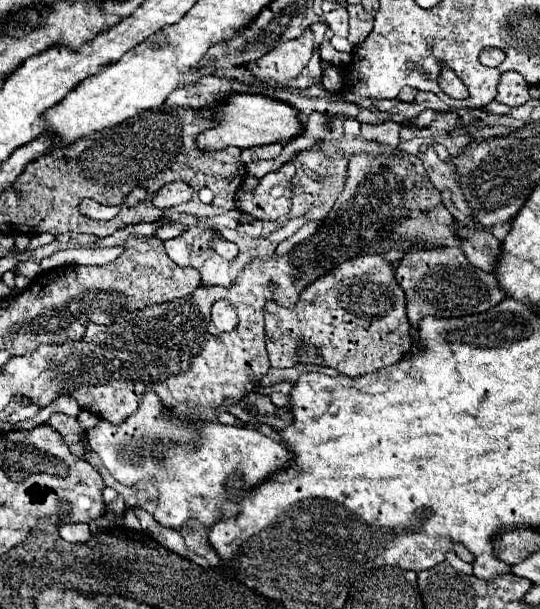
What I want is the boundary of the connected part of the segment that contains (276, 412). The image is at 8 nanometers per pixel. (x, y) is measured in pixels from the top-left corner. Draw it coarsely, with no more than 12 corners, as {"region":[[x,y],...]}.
{"region":[[249,393],[227,409],[247,425],[283,431],[293,423],[267,395]]}

